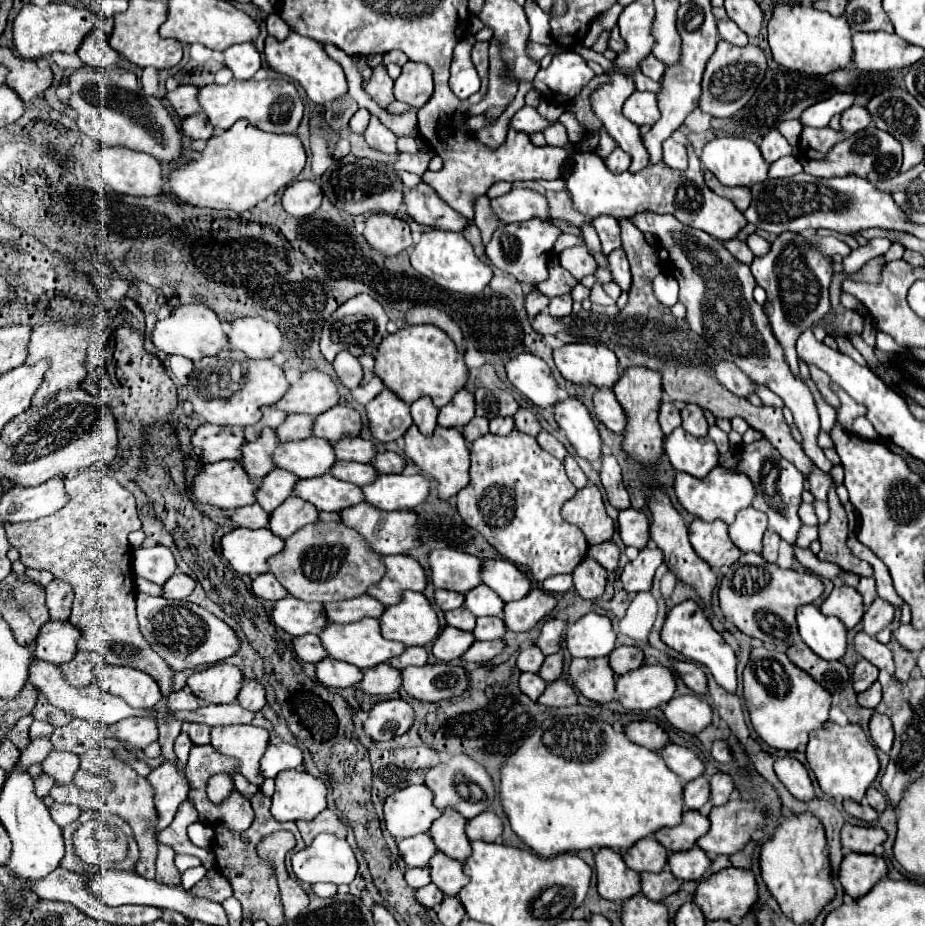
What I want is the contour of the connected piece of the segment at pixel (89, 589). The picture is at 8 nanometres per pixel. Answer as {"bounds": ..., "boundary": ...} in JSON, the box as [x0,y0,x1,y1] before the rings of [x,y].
{"bounds":[4,470,182,760],"boundary":[[[84,470],[84,472],[78,472],[76,476],[70,476],[70,478],[66,478],[66,492],[70,494],[70,502],[68,502],[68,504],[66,504],[64,508],[60,508],[60,510],[58,510],[56,514],[52,514],[52,516],[46,516],[46,518],[38,518],[38,520],[32,520],[32,522],[18,522],[18,524],[6,524],[4,528],[6,528],[6,536],[8,536],[8,542],[10,542],[10,546],[14,546],[14,548],[16,548],[18,552],[20,552],[20,562],[22,562],[22,564],[24,564],[26,568],[38,568],[38,570],[50,570],[50,572],[52,572],[52,574],[54,574],[56,578],[60,578],[60,580],[64,580],[64,582],[68,582],[68,584],[72,584],[72,588],[74,588],[74,612],[72,612],[72,616],[70,616],[70,622],[72,622],[72,624],[74,624],[74,626],[76,626],[76,628],[78,628],[78,630],[82,632],[82,636],[80,636],[80,640],[78,640],[78,650],[94,650],[94,652],[100,652],[100,654],[104,656],[104,660],[106,660],[108,664],[114,664],[114,666],[130,666],[130,668],[136,668],[136,670],[142,670],[142,672],[146,672],[146,674],[150,674],[150,676],[152,676],[152,678],[156,680],[156,684],[158,684],[158,686],[160,686],[160,690],[162,690],[162,700],[158,702],[158,706],[154,706],[154,710],[158,712],[158,728],[160,728],[160,738],[158,738],[158,742],[160,742],[160,746],[162,746],[162,756],[164,756],[166,760],[174,760],[176,756],[174,756],[174,752],[172,752],[172,746],[174,746],[174,740],[176,740],[176,736],[180,734],[180,726],[182,726],[182,722],[180,722],[178,718],[174,718],[174,720],[168,720],[168,716],[172,714],[172,710],[168,708],[168,704],[166,704],[166,698],[168,698],[168,696],[170,696],[170,692],[172,692],[172,684],[174,684],[174,670],[172,670],[172,668],[170,668],[170,666],[168,666],[168,664],[166,664],[166,662],[164,662],[164,660],[162,660],[162,658],[160,658],[160,656],[158,656],[158,654],[156,654],[156,652],[154,652],[154,650],[150,648],[150,644],[146,642],[146,638],[144,638],[144,636],[140,634],[140,628],[138,628],[138,620],[136,620],[136,596],[135,595],[137,592],[140,592],[140,590],[136,588],[136,578],[142,578],[142,577],[138,577],[134,574],[132,561],[133,561],[133,552],[135,550],[132,550],[132,548],[130,548],[130,544],[128,544],[128,534],[130,534],[132,530],[138,530],[138,528],[140,528],[140,518],[138,518],[138,510],[136,510],[136,502],[134,502],[134,496],[132,496],[132,494],[130,494],[130,492],[128,492],[126,488],[122,488],[122,486],[120,486],[120,484],[118,484],[118,482],[116,482],[114,478],[110,478],[110,476],[106,476],[106,474],[102,472],[102,470]]]}

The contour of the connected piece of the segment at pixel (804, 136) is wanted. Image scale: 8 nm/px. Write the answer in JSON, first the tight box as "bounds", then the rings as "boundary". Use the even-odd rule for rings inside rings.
{"bounds":[800,128,846,160],"boundary":[[[804,128],[800,134],[800,152],[810,158],[810,160],[822,160],[826,158],[826,154],[830,152],[830,148],[838,142],[842,142],[846,136],[844,132],[836,132],[832,128],[822,128],[822,130],[814,130],[814,128]]]}

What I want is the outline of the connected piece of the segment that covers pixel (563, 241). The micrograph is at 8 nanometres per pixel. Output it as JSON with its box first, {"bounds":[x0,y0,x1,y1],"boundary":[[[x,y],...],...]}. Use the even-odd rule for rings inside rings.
{"bounds":[553,233,583,254],"boundary":[[[561,233],[560,236],[558,236],[558,240],[556,240],[556,244],[554,244],[553,251],[556,254],[559,254],[562,250],[564,250],[564,248],[571,248],[583,244],[583,239],[572,234]]]}

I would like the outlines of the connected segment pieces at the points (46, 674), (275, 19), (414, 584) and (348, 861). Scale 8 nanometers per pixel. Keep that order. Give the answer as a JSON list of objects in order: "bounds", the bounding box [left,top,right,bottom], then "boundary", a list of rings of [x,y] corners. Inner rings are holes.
[{"bounds":[28,658,150,724],"boundary":[[[32,658],[30,666],[28,666],[28,682],[34,684],[54,706],[70,712],[74,718],[96,720],[96,722],[104,722],[104,724],[116,724],[122,718],[150,714],[150,710],[132,708],[122,698],[116,698],[116,696],[110,696],[110,694],[102,692],[94,682],[90,686],[86,686],[86,688],[74,688],[64,680],[64,676],[62,676],[62,672],[60,672],[60,668],[56,664],[50,664],[50,662],[44,662],[44,660],[38,660],[38,658]]]},{"bounds":[266,14,292,40],"boundary":[[[270,14],[266,18],[266,24],[268,24],[268,34],[278,40],[284,40],[292,32],[290,26],[286,26],[286,22],[282,22],[282,18],[278,14]]]},{"bounds":[368,556,428,606],"boundary":[[[384,556],[384,564],[388,568],[384,578],[368,590],[372,598],[380,600],[384,606],[392,606],[402,600],[406,590],[424,592],[428,578],[424,568],[412,556]]]},{"bounds":[292,832,358,884],"boundary":[[[324,832],[306,850],[292,856],[292,868],[302,882],[350,884],[356,878],[358,862],[344,838]]]}]

